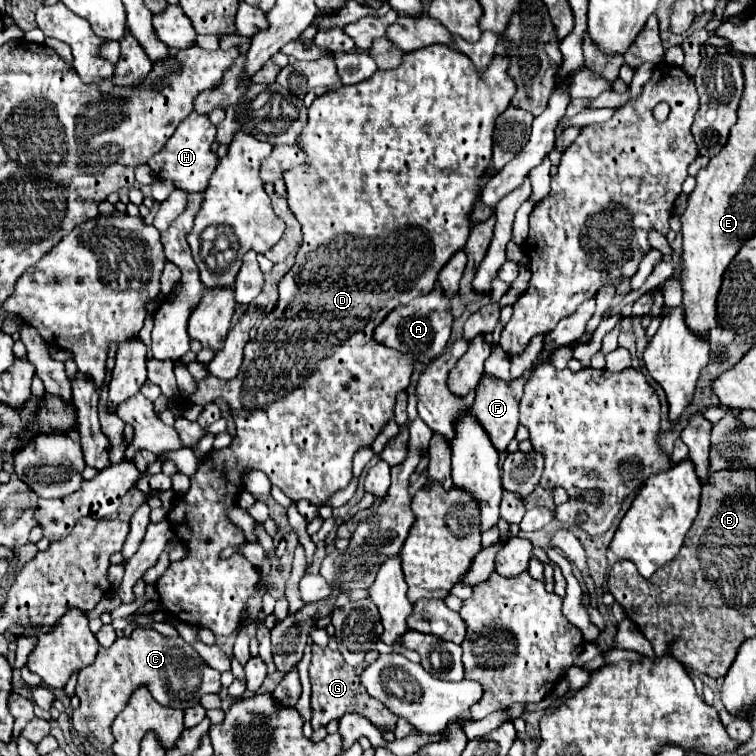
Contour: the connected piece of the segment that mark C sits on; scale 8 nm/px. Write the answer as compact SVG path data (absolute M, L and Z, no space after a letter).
M136 628L130 638L120 636L110 648L100 648L96 662L78 672L76 696L80 698L80 708L72 714L74 730L98 752L110 750L114 744L110 724L140 686L146 686L162 706L178 710L192 708L204 694L218 694L222 688L220 672L208 668L188 642L182 638L166 638L152 628Z

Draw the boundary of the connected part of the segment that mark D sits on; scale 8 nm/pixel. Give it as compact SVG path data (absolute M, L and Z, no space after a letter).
M430 46L430 48L420 48L418 52L408 52L404 56L402 64L396 70L376 70L372 78L368 78L360 84L342 86L342 88L332 90L324 96L318 96L312 102L312 106L308 110L308 124L298 136L298 146L306 154L306 164L302 164L298 168L292 168L284 176L286 194L288 194L288 208L294 214L294 218L300 222L304 240L302 240L302 246L298 248L294 266L288 270L288 274L278 284L278 292L280 292L278 306L258 326L256 340L250 340L246 344L244 362L242 362L242 368L240 368L238 376L232 378L232 380L220 380L220 378L214 378L214 376L208 376L206 380L198 382L198 392L194 396L190 396L190 402L202 404L202 406L208 404L208 402L214 402L216 398L224 398L230 404L230 410L232 410L232 416L234 416L234 422L236 422L236 436L234 436L232 446L228 446L224 450L212 450L208 454L208 458L204 462L200 462L198 472L190 478L192 488L188 490L188 494L176 498L172 512L168 514L168 522L172 526L174 534L188 548L188 556L180 562L172 562L170 568L158 580L158 594L162 598L160 602L166 608L164 612L168 616L178 618L182 622L188 622L192 626L210 628L216 636L218 634L228 636L228 634L232 634L240 628L240 622L242 622L240 618L244 616L246 598L250 594L254 594L256 584L260 582L260 574L240 554L232 554L230 558L224 560L220 556L220 552L222 552L222 548L228 548L228 546L238 548L238 546L246 544L244 532L240 528L236 528L226 518L226 510L236 504L234 496L238 496L238 492L242 490L242 476L244 476L246 470L262 470L272 480L272 484L276 484L288 498L292 498L292 500L306 498L312 504L320 506L328 496L332 496L340 488L348 486L348 482L352 480L352 458L354 458L354 454L364 446L372 446L372 442L376 440L380 430L390 420L394 420L396 394L410 386L410 378L412 378L412 372L414 372L414 358L411 354L398 352L383 344L378 344L378 342L372 340L372 334L374 334L374 328L378 328L378 324L394 308L412 302L414 296L432 292L434 286L436 286L436 280L438 280L438 272L444 268L444 264L450 260L450 256L454 256L454 252L458 252L466 246L466 240L468 240L468 234L470 234L468 216L470 216L470 212L474 208L474 202L478 198L478 192L480 192L480 178L484 176L484 172L486 172L486 168L490 166L490 160L492 160L494 122L510 106L510 100L516 92L516 86L514 86L512 78L508 76L508 66L510 66L510 62L506 60L506 56L494 56L492 64L488 66L488 76L480 76L478 70L474 68L472 60L466 54L462 54L458 50L452 50L450 46Z

